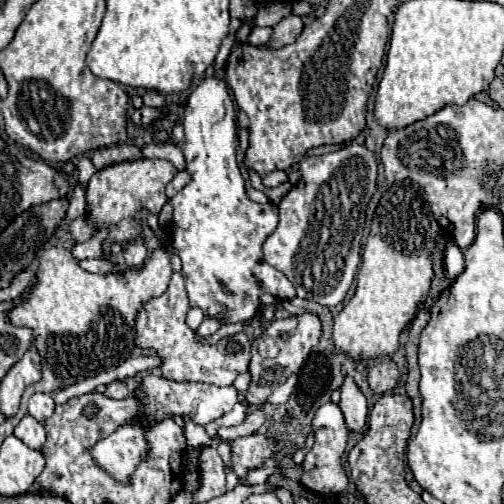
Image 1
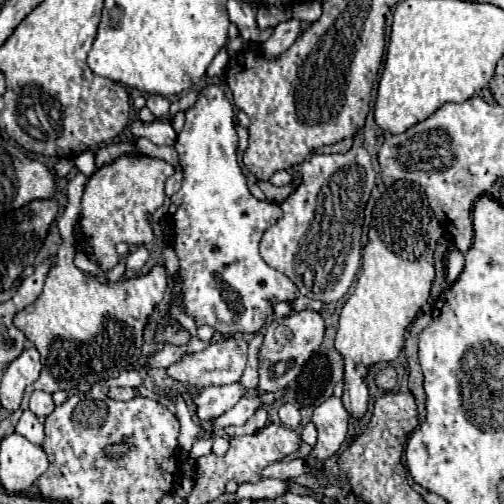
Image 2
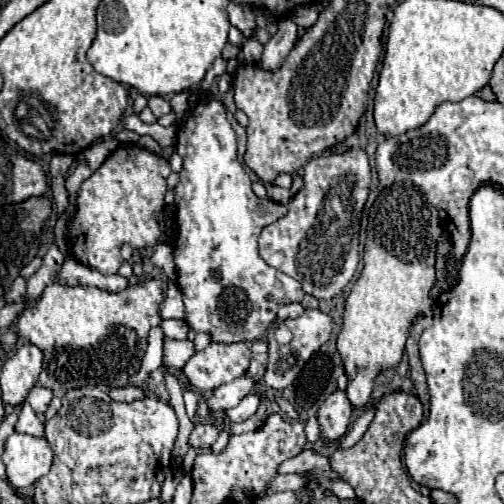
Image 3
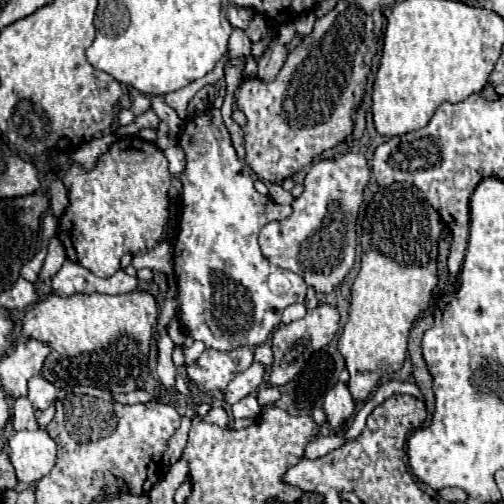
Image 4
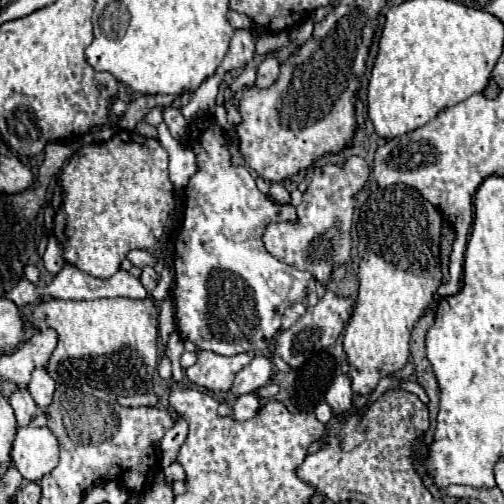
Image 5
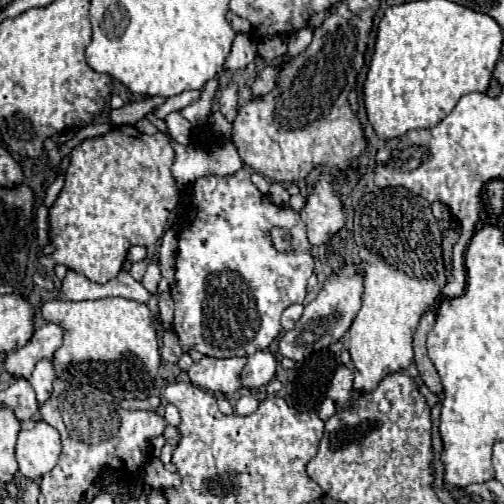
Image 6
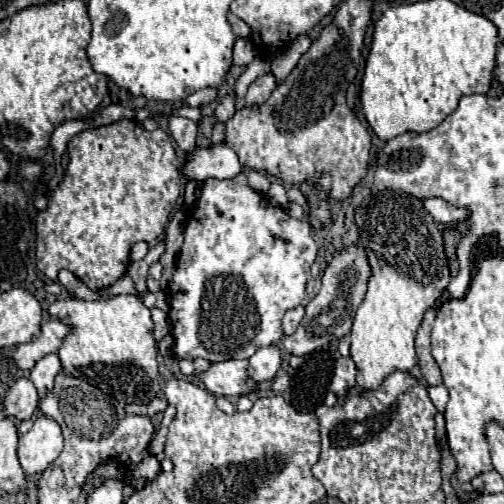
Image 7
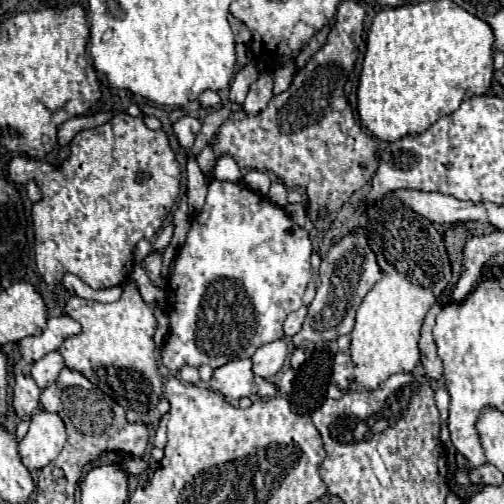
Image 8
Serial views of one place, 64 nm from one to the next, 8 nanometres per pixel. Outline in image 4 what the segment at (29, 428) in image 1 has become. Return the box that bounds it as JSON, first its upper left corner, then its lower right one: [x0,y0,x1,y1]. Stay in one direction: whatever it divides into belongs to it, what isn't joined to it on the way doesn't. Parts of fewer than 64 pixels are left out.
[12,396,38,430]

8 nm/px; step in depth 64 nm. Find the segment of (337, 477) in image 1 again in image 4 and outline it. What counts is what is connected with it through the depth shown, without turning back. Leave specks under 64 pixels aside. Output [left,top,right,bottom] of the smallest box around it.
[324,382,354,430]

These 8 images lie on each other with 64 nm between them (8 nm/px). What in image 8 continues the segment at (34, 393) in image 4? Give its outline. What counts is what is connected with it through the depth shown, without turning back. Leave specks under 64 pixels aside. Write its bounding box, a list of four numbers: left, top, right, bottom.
[32,350,64,388]

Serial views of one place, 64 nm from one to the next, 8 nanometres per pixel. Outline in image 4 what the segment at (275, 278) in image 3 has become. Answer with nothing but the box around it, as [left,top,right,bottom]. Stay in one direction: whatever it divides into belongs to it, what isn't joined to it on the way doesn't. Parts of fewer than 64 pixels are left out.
[174,108,306,352]

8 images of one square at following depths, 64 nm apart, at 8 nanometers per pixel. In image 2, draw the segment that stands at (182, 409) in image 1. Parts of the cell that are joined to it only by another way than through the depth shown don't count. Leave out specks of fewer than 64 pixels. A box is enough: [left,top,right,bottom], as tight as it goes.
[192,382,246,420]

